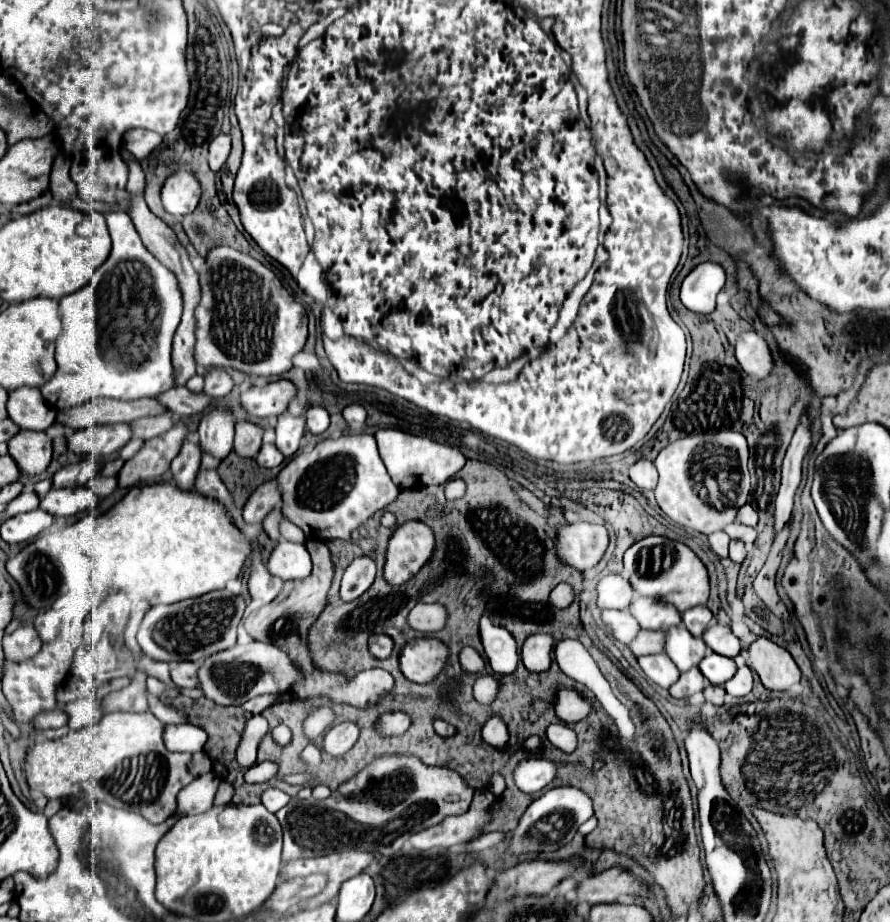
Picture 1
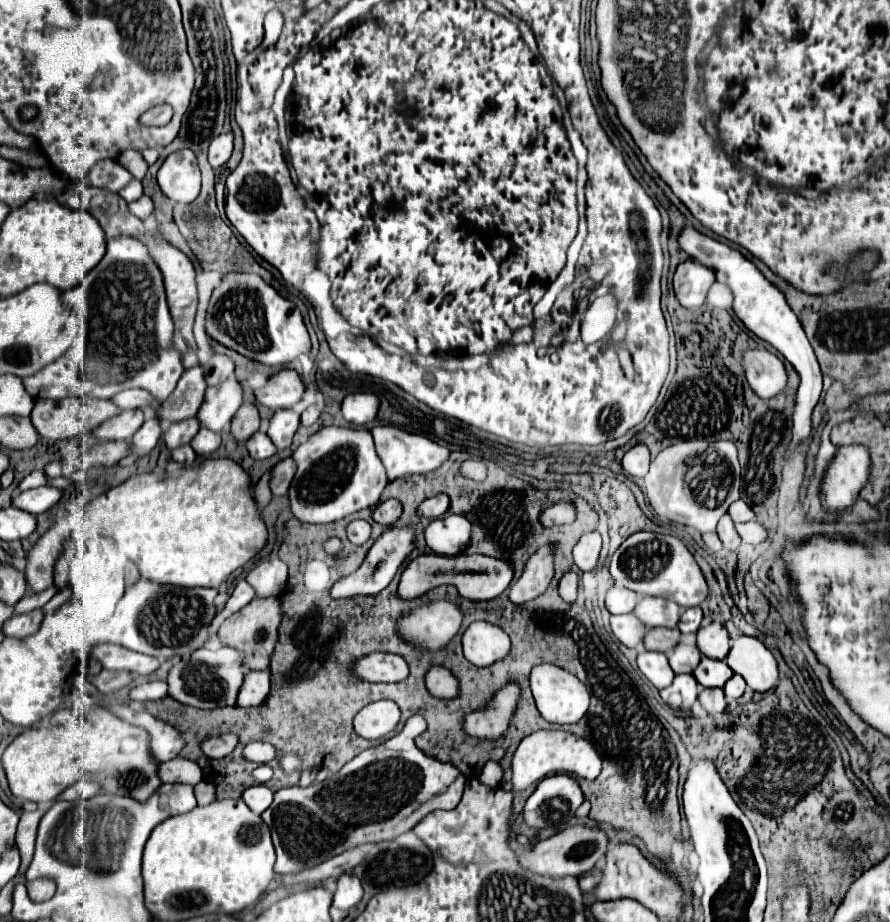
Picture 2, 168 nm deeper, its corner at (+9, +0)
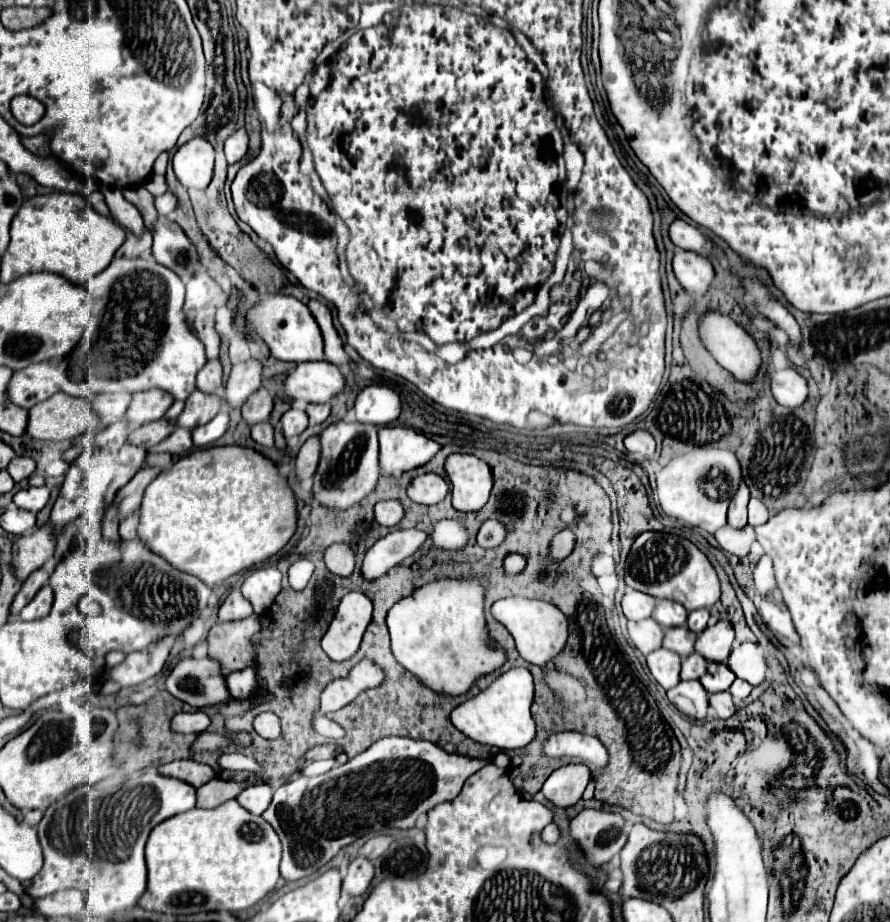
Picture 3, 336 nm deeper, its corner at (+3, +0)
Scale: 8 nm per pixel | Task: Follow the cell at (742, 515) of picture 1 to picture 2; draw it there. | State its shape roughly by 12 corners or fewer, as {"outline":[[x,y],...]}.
{"outline":[[742,499],[732,503],[728,513],[736,523],[756,517],[752,507]]}

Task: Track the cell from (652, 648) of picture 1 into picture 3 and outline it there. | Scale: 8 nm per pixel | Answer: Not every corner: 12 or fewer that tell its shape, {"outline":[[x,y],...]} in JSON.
{"outline":[[686,625],[666,629],[662,647],[686,657],[696,633]]}

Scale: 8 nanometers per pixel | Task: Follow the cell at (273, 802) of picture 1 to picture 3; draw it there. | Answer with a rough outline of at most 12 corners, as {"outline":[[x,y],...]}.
{"outline":[[266,783],[244,789],[236,799],[254,815],[272,803],[274,789]]}

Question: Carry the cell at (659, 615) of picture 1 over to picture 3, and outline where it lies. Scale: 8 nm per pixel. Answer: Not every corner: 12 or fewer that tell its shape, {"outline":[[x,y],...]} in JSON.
{"outline":[[656,601],[652,619],[664,629],[686,623],[688,611],[676,601]]}

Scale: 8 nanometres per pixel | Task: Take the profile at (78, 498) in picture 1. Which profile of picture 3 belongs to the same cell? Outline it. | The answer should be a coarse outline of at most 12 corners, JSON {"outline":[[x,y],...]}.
{"outline":[[28,487],[14,495],[14,505],[38,513],[50,501],[48,487]]}

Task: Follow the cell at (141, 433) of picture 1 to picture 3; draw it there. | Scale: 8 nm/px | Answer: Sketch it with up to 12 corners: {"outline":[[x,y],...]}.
{"outline":[[208,361],[196,377],[202,393],[222,391],[222,365]]}

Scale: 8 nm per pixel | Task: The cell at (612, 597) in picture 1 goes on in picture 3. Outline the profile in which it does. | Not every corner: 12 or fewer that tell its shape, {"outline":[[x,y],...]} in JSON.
{"outline":[[628,589],[622,597],[626,619],[652,615],[654,597]]}

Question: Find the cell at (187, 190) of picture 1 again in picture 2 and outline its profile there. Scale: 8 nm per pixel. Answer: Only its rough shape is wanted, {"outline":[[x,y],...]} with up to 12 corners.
{"outline":[[192,149],[166,157],[158,171],[164,195],[192,203],[200,169]]}

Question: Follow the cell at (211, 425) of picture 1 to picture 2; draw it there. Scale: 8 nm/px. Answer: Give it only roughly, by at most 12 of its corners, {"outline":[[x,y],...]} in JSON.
{"outline":[[238,379],[208,387],[200,425],[224,431],[240,405]]}

